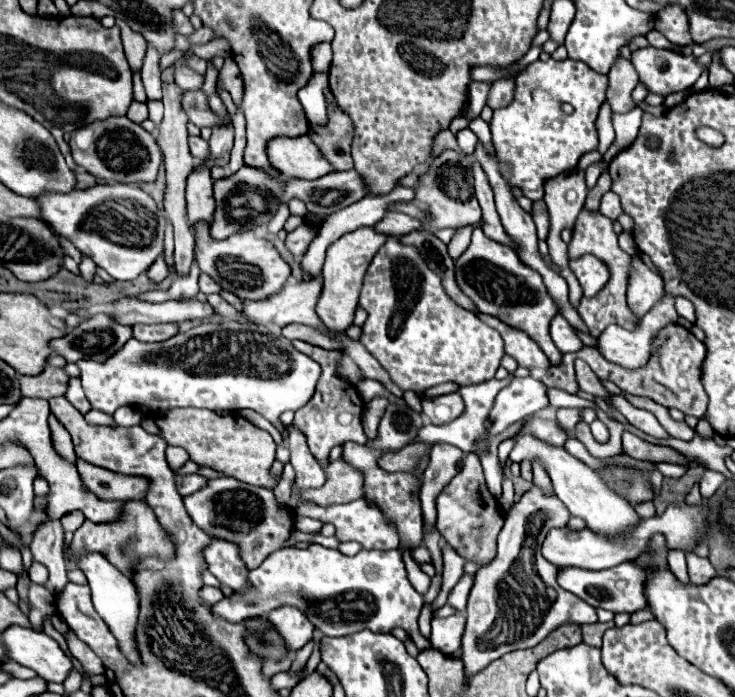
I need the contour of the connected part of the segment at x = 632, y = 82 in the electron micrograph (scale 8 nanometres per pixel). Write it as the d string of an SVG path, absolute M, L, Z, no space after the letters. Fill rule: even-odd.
M622 58L608 74L606 100L612 112L630 112L632 108L636 108L632 100L632 90L638 83L639 77L632 63Z

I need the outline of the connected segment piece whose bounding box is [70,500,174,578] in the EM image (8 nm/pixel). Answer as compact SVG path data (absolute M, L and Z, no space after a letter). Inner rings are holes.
M126 500L118 522L112 524L94 524L86 520L76 532L74 532L74 542L70 546L72 560L76 562L78 556L88 554L88 552L100 552L108 562L112 562L120 572L124 572L128 578L132 578L132 566L136 558L144 556L158 556L162 560L172 560L174 558L174 544L158 524L154 512L150 506L146 506L144 500Z

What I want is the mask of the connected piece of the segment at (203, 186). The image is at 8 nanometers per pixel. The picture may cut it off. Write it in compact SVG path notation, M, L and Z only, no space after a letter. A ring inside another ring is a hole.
M196 166L188 176L186 186L186 204L188 204L188 222L212 224L212 212L216 210L216 202L212 196L212 180L210 170Z

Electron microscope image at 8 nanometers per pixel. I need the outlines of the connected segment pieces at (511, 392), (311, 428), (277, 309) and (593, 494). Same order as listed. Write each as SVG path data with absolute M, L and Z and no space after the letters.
M526 376L514 378L506 388L502 388L494 400L494 408L490 410L490 434L504 432L510 424L524 420L538 410L548 406L548 388Z
M294 340L292 344L300 352L304 352L306 356L312 356L312 360L316 360L320 364L320 368L322 368L322 374L320 374L320 380L318 380L318 386L316 386L316 392L314 392L312 400L300 410L300 430L308 438L308 446L310 446L310 452L314 454L314 458L320 464L324 464L324 462L328 462L330 450L334 446L338 446L338 444L344 444L344 442L366 444L368 438L366 438L366 434L362 430L364 402L358 396L356 388L348 380L336 376L336 364L342 358L342 352L324 350L324 348L318 348L318 346L312 346L308 342L300 342L300 340Z
M305 275L302 282L286 284L282 292L262 300L252 302L244 300L244 314L254 324L264 326L286 326L286 324L306 324L306 326L320 326L320 318L316 314L316 302L322 292L322 276L311 278Z
M520 434L514 438L514 448L510 452L510 460L518 462L518 464L522 460L528 460L528 462L538 460L544 466L544 470L548 472L556 496L566 504L570 514L584 518L588 528L592 528L604 536L632 530L636 526L636 522L640 520L638 514L634 512L632 504L628 504L624 498L620 498L616 492L612 492L592 468L588 468L584 462L580 462L578 458L568 454L564 448L558 448L544 440L538 440L532 434Z

